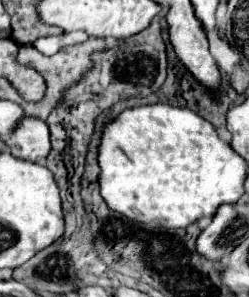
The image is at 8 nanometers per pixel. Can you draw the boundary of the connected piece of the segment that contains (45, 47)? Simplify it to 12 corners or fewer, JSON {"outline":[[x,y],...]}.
{"outline":[[84,31],[58,37],[40,37],[34,47],[42,55],[54,55],[66,45],[82,43],[90,35]]}

